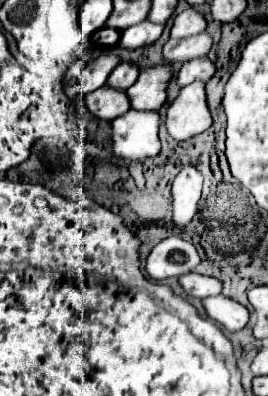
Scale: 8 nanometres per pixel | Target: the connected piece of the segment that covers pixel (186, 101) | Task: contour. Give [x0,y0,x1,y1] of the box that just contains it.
[167,82,211,140]

